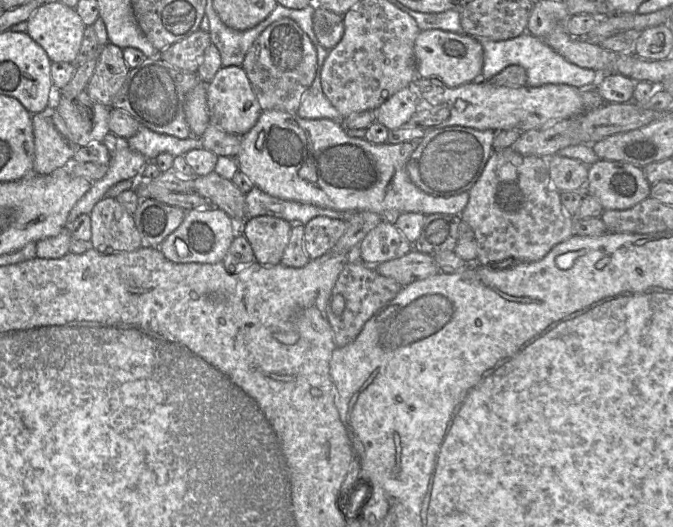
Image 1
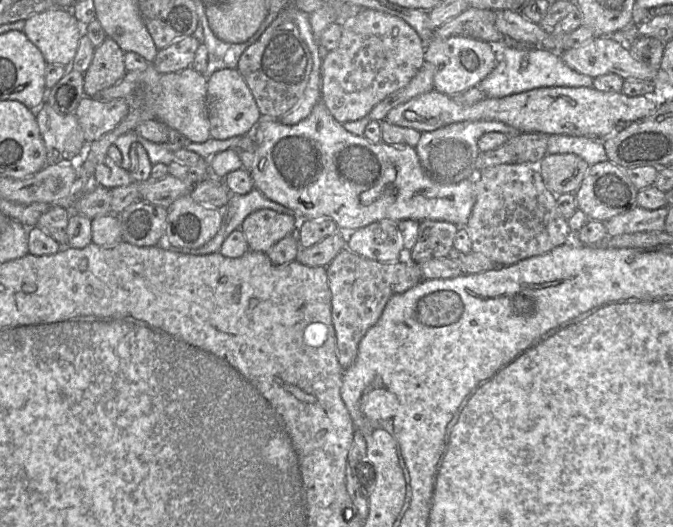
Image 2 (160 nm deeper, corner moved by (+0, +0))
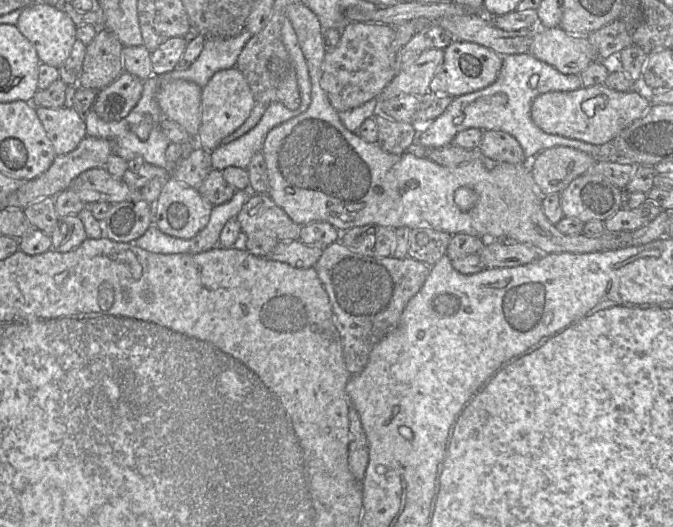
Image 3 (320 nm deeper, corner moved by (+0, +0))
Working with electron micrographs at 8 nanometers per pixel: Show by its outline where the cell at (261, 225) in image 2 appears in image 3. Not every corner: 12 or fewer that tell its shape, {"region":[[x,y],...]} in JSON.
{"region":[[253,193],[235,219],[244,236],[298,240],[301,226],[267,194]]}

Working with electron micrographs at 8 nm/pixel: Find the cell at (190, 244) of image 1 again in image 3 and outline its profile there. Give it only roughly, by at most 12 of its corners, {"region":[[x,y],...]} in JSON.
{"region":[[169,177],[154,225],[190,239],[212,208],[197,189]]}

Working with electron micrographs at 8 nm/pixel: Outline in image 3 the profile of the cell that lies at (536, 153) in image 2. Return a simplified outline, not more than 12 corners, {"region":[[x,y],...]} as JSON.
{"region":[[484,131],[477,150],[496,163],[527,161],[516,138]]}

